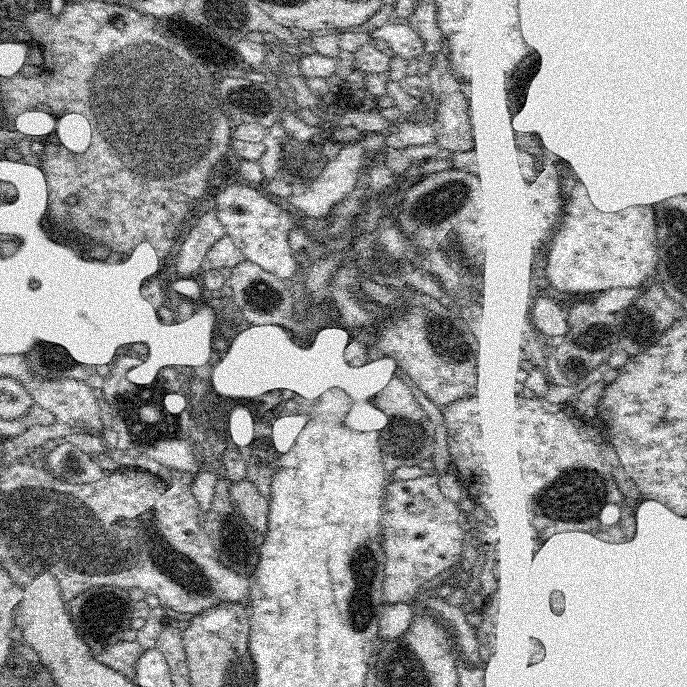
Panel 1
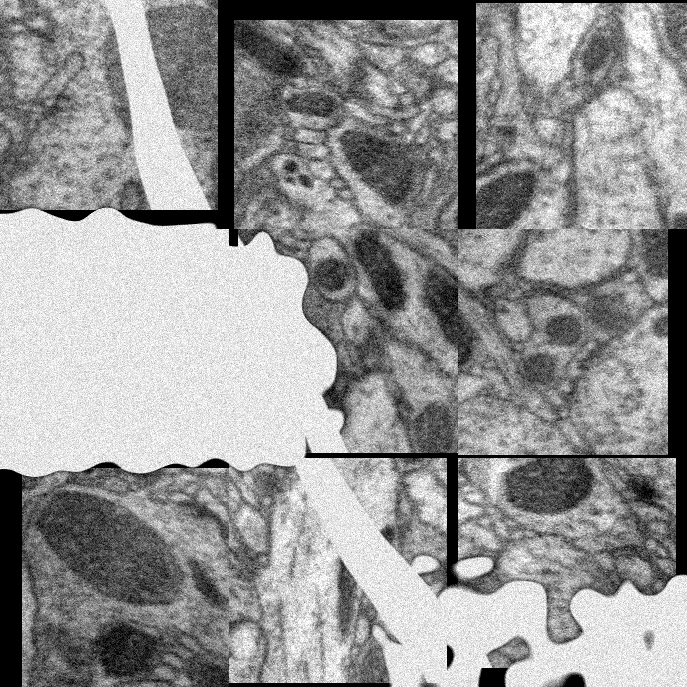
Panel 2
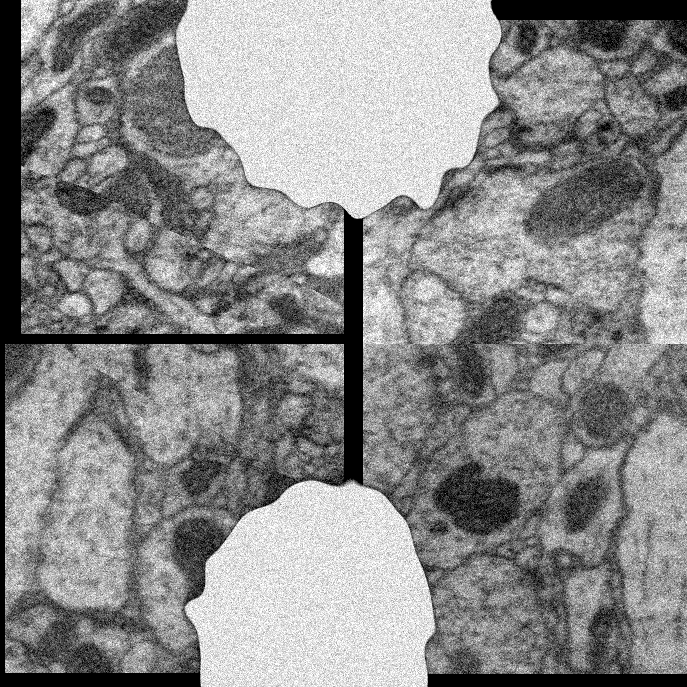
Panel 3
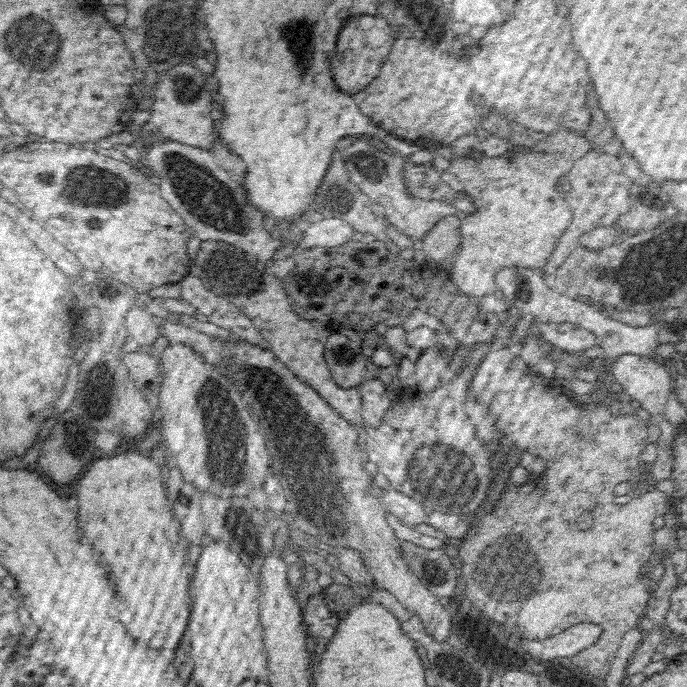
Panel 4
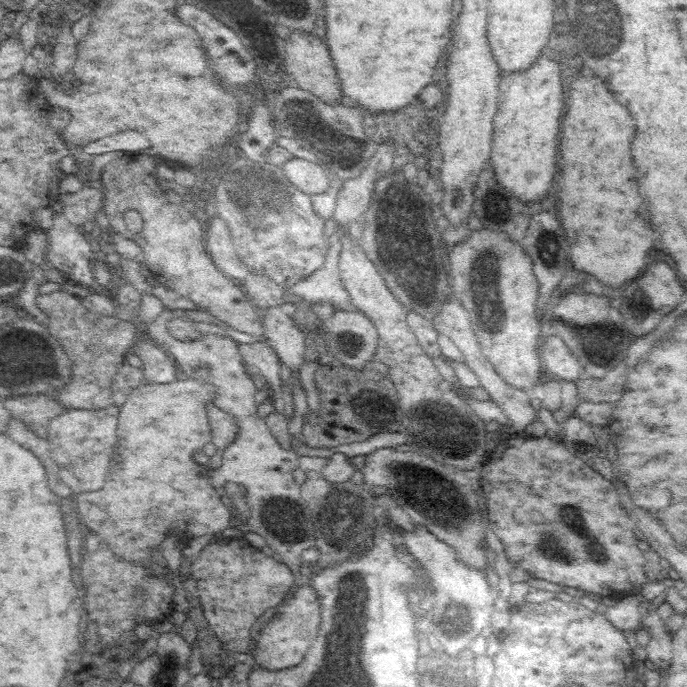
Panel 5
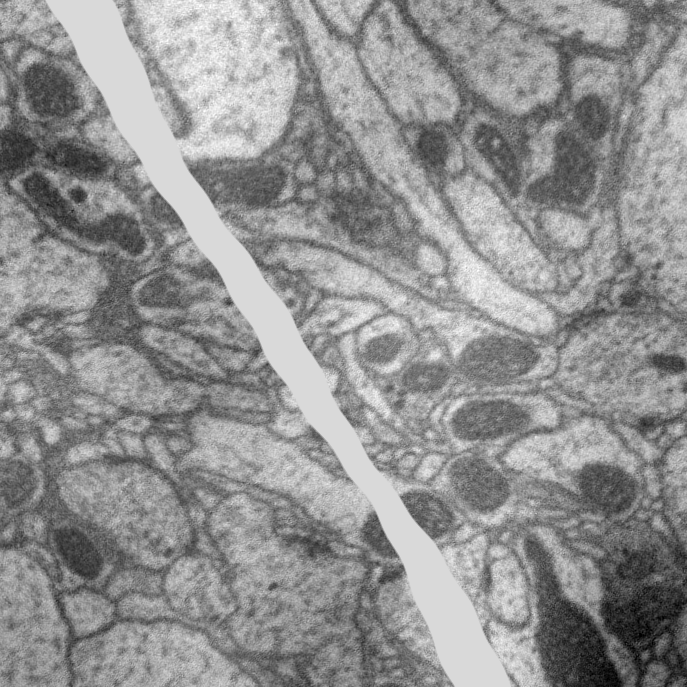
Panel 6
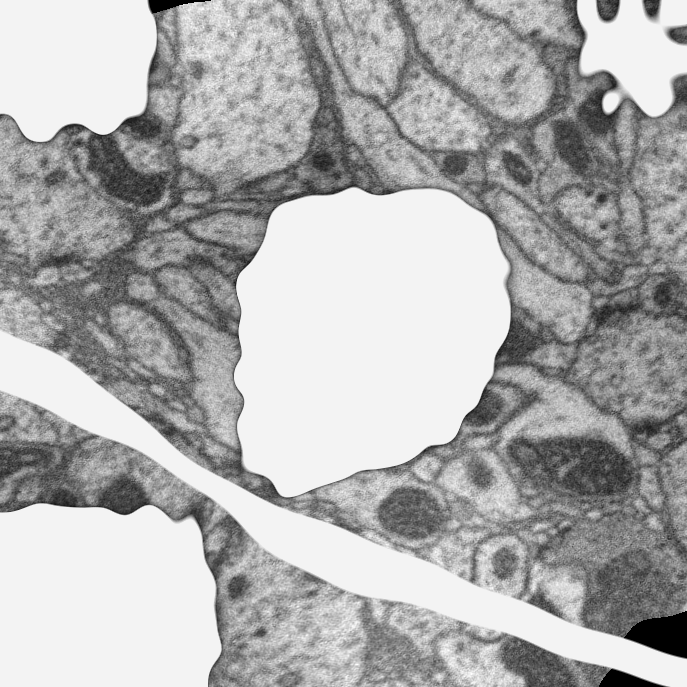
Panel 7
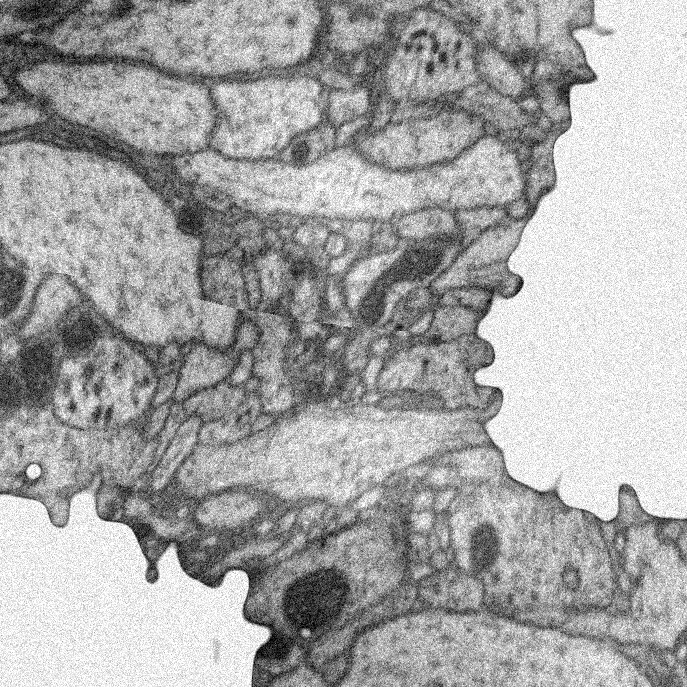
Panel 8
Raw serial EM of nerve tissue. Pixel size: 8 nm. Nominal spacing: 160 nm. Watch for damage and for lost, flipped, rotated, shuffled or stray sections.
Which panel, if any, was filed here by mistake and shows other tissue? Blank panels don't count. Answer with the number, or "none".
none

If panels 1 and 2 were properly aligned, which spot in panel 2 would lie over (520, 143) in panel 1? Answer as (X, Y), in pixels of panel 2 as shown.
(555, 117)

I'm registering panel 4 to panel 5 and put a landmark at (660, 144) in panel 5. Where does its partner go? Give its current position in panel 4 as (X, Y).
(84, 615)

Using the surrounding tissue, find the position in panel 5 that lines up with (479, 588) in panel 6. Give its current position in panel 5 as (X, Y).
(281, 610)

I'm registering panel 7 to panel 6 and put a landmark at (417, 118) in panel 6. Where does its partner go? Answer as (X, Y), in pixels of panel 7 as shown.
(423, 135)

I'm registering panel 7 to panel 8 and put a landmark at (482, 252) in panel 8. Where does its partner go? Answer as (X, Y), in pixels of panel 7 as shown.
(532, 374)

